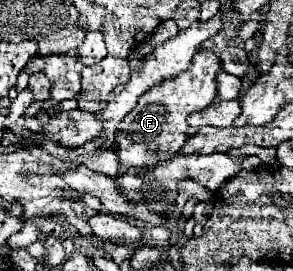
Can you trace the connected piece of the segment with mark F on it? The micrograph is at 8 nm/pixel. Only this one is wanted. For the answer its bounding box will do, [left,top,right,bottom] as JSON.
[114,51,220,175]

